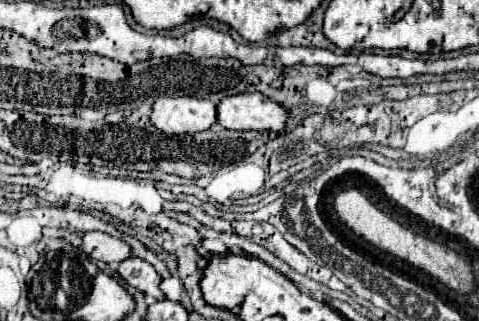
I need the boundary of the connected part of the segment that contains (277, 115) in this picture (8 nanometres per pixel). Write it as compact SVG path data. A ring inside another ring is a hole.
M263 93L225 97L217 107L219 125L235 131L283 131L289 111Z

